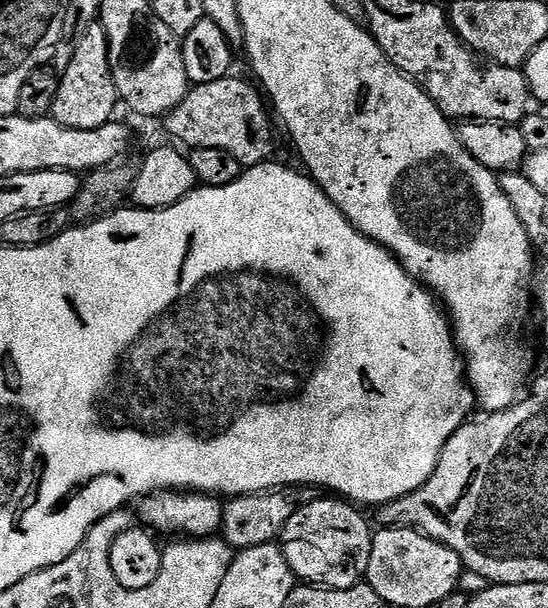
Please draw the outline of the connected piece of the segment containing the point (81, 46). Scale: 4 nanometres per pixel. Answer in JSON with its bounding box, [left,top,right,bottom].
[51,23,119,131]

